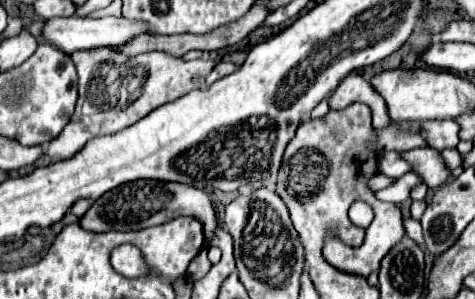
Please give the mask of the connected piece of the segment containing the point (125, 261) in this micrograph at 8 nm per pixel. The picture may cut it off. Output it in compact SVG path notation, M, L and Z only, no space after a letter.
M120 245L112 251L112 267L126 277L140 277L148 275L148 265L144 263L142 251L134 245Z

